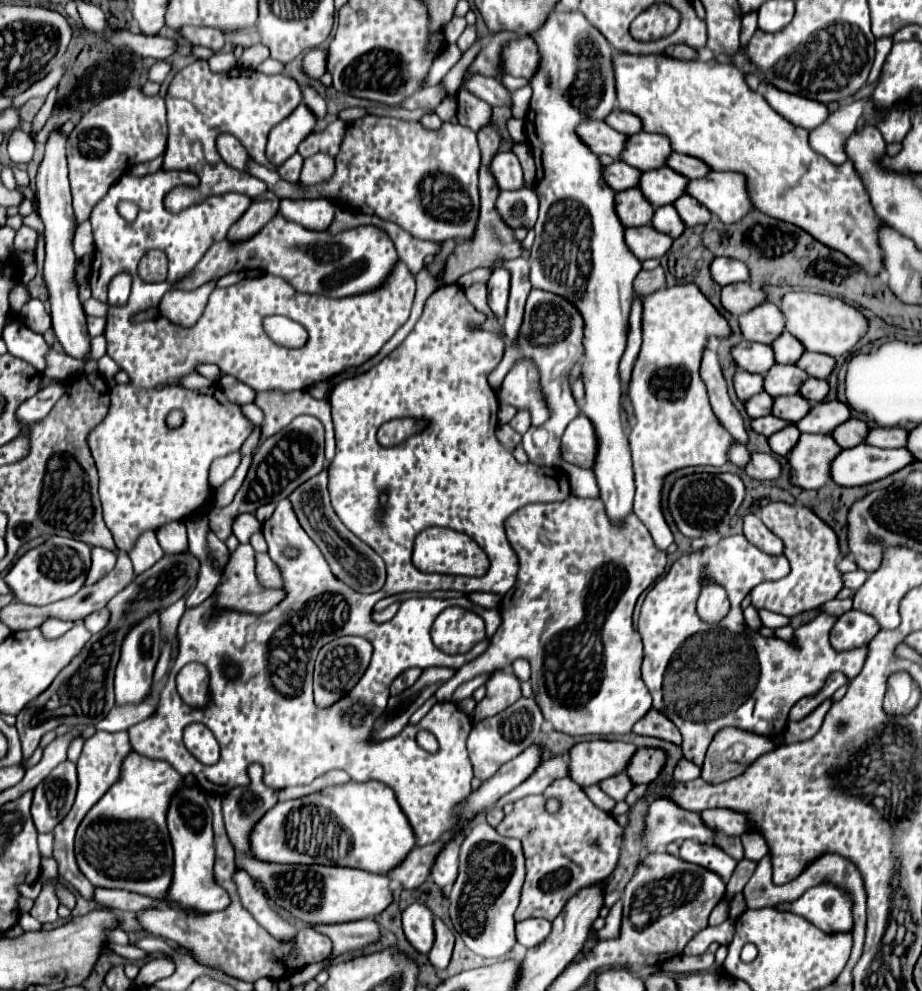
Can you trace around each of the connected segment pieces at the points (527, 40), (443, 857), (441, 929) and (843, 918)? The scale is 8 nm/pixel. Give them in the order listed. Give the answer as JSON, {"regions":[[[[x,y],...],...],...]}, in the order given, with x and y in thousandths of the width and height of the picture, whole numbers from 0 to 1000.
{"regions":[[[[568,37],[564,41],[553,41],[544,51],[547,72],[557,78],[577,80],[584,64],[586,64],[584,45],[579,43],[577,37]]],[[[497,843],[492,849],[488,849],[469,875],[469,887],[479,899],[486,899],[497,885],[497,857],[501,847],[503,843]]],[[[477,927],[471,929],[471,939],[473,939],[473,950],[471,950],[469,960],[464,962],[464,968],[466,968],[466,972],[469,972],[473,978],[479,980],[479,978],[484,978],[486,972],[488,972],[490,956],[492,956],[492,943],[490,943],[490,939],[488,939]]],[[[887,891],[887,895],[879,895],[866,909],[842,916],[863,921],[896,941],[920,941],[922,935],[926,935],[922,903],[905,895],[905,891]]]]}

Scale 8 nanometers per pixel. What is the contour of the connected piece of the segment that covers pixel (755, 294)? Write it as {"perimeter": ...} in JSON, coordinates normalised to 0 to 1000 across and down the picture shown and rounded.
{"perimeter":[[[796,286],[783,292],[783,308],[796,318],[807,318],[809,314],[816,314],[829,304],[829,292],[816,292],[813,286]]]}

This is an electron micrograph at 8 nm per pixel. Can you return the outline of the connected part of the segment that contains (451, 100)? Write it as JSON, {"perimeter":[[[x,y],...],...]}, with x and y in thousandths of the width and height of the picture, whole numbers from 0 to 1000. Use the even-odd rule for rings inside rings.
{"perimeter":[[[495,96],[484,98],[484,102],[477,104],[473,116],[475,116],[479,122],[488,122],[490,118],[495,118]]]}

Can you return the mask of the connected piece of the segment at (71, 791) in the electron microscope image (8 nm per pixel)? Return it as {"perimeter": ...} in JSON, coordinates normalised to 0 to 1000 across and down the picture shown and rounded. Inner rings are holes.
{"perimeter":[[[78,768],[65,770],[39,796],[35,808],[35,826],[41,841],[56,841],[80,812],[85,786]]]}

